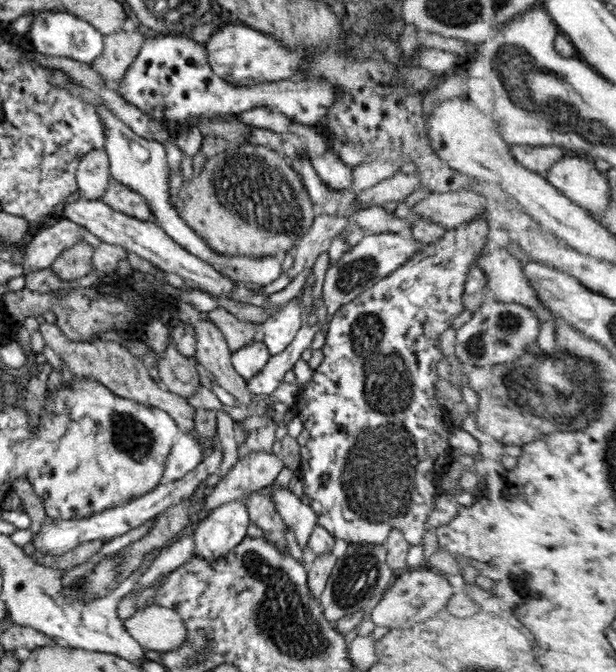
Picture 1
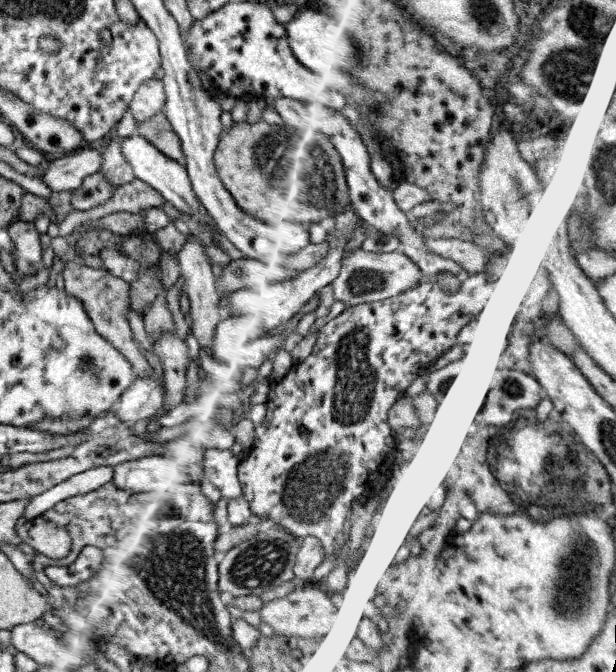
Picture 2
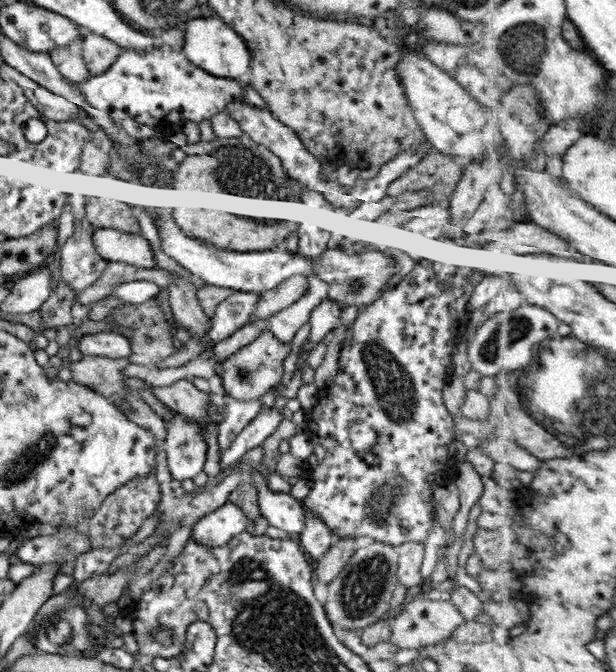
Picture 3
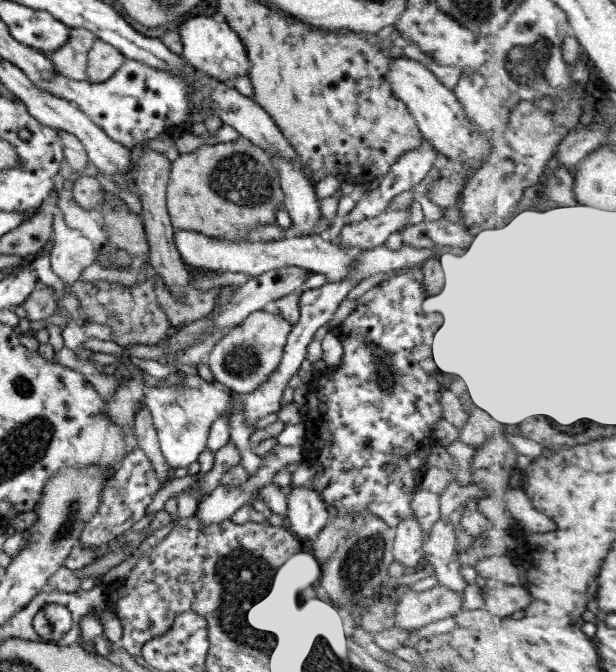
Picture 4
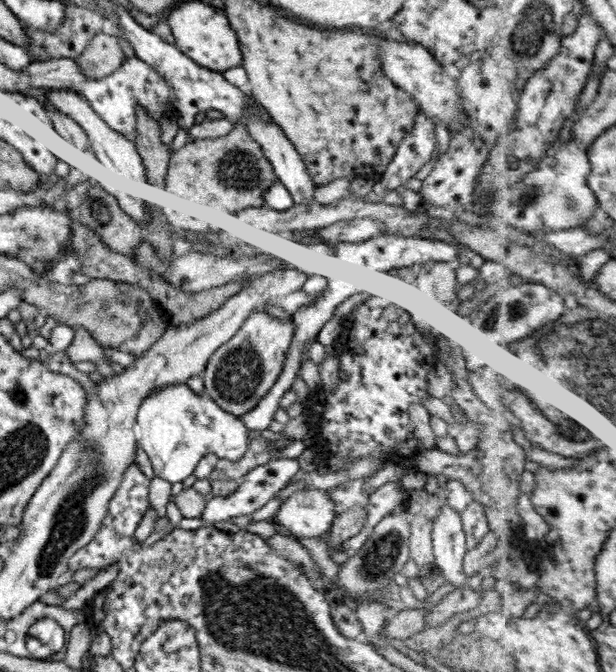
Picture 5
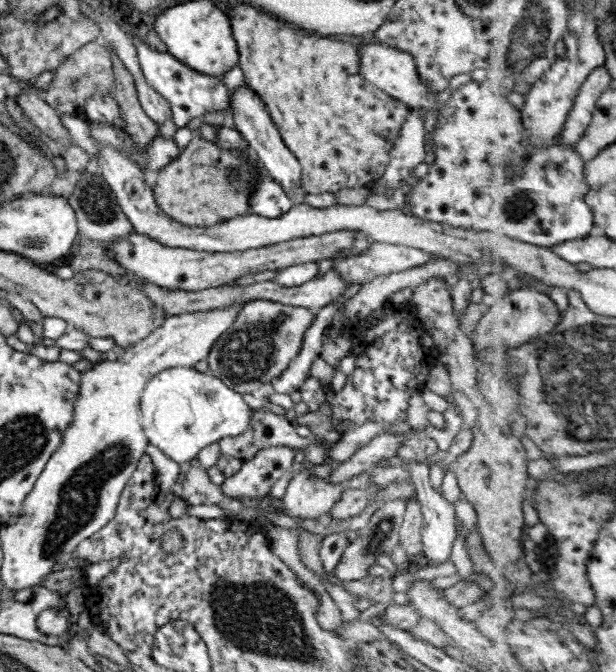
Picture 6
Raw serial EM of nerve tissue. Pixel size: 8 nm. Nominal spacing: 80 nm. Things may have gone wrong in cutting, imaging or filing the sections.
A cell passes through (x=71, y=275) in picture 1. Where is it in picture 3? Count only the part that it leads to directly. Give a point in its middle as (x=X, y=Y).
(x=55, y=310)

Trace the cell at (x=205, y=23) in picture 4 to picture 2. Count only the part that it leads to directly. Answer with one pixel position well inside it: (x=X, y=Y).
(x=317, y=43)

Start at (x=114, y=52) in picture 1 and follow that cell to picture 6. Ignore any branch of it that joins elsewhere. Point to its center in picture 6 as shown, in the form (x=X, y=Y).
(x=87, y=72)

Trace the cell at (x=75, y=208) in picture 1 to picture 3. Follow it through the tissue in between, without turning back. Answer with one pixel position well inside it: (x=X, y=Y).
(x=113, y=246)

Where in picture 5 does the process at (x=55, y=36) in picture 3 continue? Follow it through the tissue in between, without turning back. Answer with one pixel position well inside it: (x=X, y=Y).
(x=45, y=15)

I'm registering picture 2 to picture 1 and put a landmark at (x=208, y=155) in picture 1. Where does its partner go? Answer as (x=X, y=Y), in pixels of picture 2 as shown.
(x=260, y=125)

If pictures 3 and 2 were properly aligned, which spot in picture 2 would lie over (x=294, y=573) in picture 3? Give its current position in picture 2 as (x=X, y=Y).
(x=206, y=524)

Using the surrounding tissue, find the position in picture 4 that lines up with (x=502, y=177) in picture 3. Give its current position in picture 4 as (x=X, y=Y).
(x=508, y=190)

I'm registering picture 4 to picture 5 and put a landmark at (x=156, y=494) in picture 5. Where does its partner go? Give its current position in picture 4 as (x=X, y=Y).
(x=164, y=479)

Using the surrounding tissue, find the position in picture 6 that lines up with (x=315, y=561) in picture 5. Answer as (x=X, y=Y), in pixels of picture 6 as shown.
(x=310, y=555)

